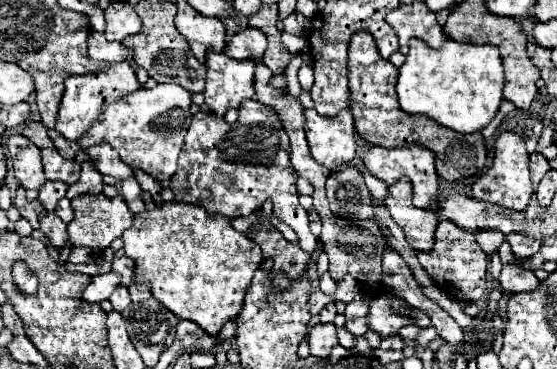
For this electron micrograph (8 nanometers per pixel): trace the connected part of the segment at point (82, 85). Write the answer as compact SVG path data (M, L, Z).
M129 62L111 64L105 72L97 72L97 74L71 76L65 80L65 94L63 94L63 100L59 106L55 130L61 132L67 140L77 142L77 138L83 138L83 134L91 128L91 122L95 122L95 118L99 118L99 114L103 114L103 106L109 106L111 102L117 102L119 98L123 98L139 88L141 88L141 84L135 76L135 70L129 66Z

